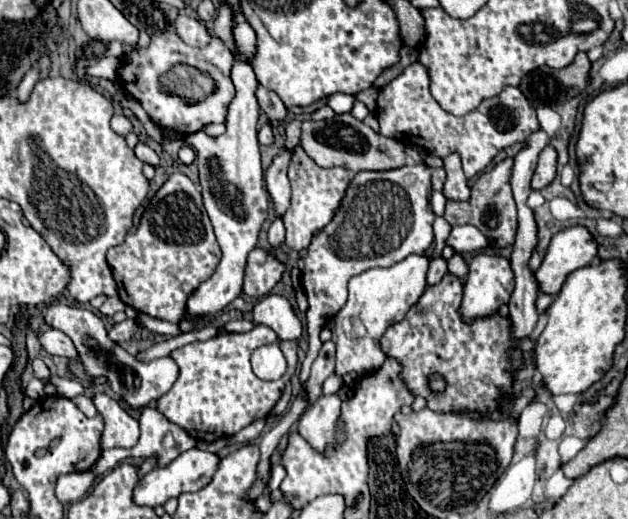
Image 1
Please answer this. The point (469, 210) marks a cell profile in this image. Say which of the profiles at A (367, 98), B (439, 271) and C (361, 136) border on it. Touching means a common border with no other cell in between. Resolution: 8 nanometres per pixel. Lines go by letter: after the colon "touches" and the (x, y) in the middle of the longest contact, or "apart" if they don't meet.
A: apart
B: apart
C: apart

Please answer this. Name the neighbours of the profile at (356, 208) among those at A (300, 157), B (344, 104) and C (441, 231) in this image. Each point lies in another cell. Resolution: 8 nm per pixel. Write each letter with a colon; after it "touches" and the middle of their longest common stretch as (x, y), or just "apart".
A: touches (331, 217)
B: apart
C: touches (433, 232)

